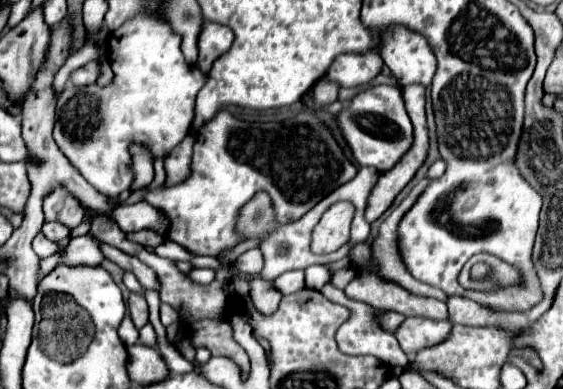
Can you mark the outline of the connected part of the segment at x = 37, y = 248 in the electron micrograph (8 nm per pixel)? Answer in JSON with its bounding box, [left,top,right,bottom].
[33,233,65,259]

